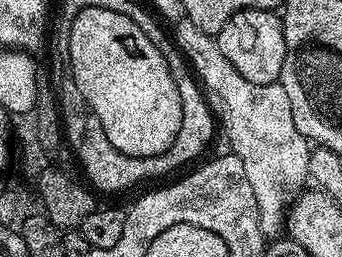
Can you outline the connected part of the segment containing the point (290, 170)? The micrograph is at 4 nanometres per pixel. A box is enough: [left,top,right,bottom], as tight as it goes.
[173,16,312,240]

